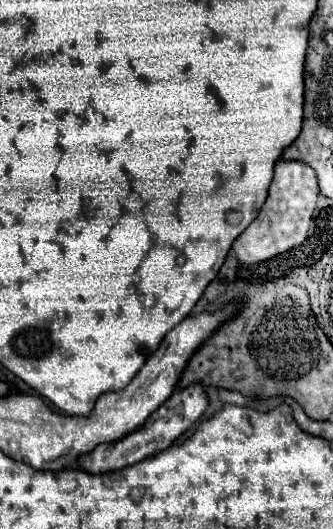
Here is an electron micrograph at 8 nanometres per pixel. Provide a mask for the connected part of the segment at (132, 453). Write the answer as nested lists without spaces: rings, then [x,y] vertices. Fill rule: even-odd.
[[[196,387],[178,389],[172,393],[172,397],[168,401],[164,401],[164,405],[160,405],[146,419],[146,423],[140,429],[132,431],[130,435],[126,435],[114,443],[104,443],[104,445],[96,447],[94,451],[90,451],[88,455],[80,455],[78,467],[82,467],[88,473],[110,473],[110,471],[118,471],[118,469],[124,469],[128,465],[134,465],[134,463],[146,459],[148,455],[164,451],[202,417],[206,407],[208,407],[208,397],[204,393],[204,387],[202,387],[202,391],[198,391]]]

